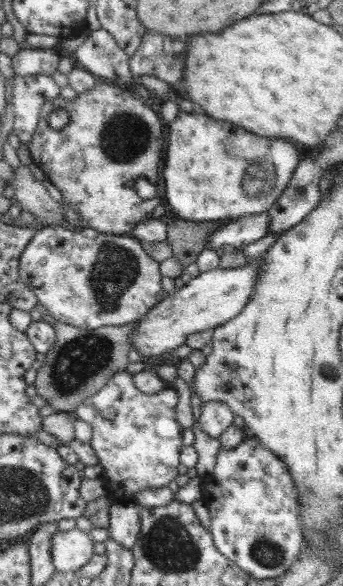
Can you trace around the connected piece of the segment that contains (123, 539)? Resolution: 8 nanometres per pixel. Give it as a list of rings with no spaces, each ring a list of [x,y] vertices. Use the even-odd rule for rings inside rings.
[[[113,501],[109,510],[110,539],[120,544],[124,549],[132,550],[140,531],[139,509],[134,501]]]

